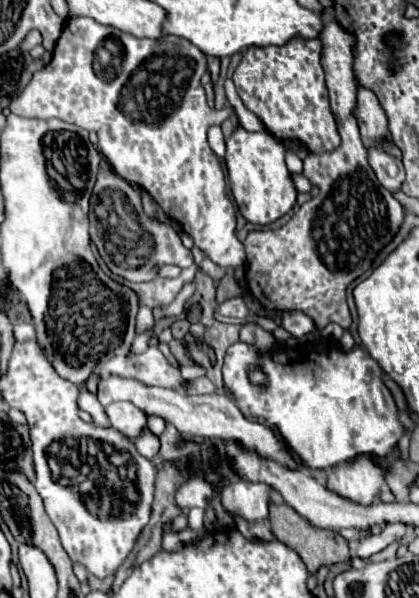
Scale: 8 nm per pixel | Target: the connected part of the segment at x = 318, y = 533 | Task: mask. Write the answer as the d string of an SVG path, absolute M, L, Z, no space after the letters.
M271 503L271 507L269 507L269 521L271 521L273 535L281 543L285 543L287 547L291 547L293 551L299 553L299 557L303 559L303 563L307 565L307 569L309 569L311 575L315 575L317 569L323 567L323 565L333 565L333 563L341 563L341 561L349 561L351 559L349 545L347 545L347 541L341 535L337 535L333 531L325 531L325 529L311 527L289 505L275 505L275 503Z

